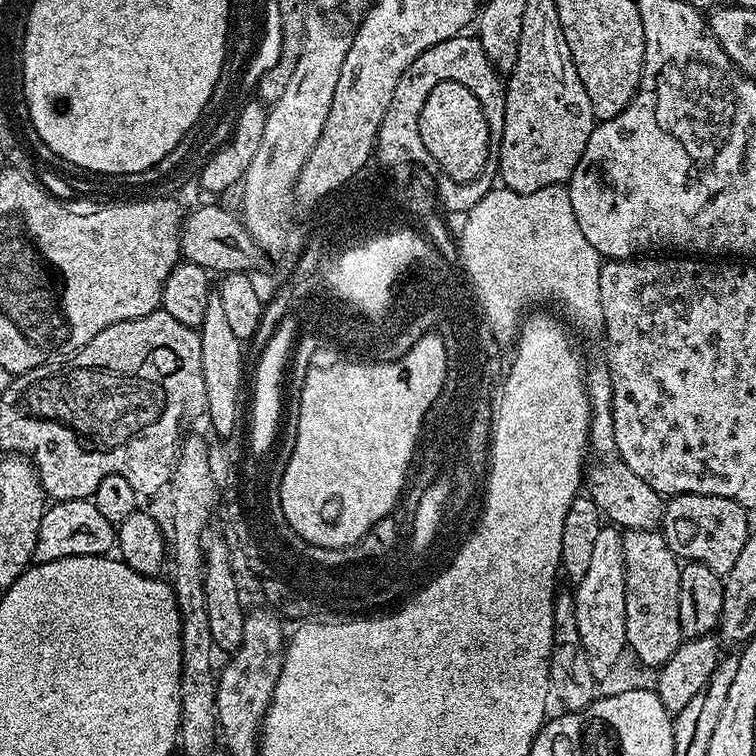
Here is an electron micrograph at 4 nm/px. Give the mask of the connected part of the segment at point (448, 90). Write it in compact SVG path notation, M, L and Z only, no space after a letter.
M447 80L430 90L419 115L423 145L440 172L452 181L476 180L489 156L489 124L481 102L460 82Z

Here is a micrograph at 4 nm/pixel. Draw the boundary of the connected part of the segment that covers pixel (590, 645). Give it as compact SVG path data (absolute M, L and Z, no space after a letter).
M601 527L598 539L594 541L594 555L590 557L590 567L586 578L575 585L576 617L578 634L582 634L582 646L586 646L586 658L590 658L590 670L597 678L604 678L612 672L612 667L626 652L626 578L624 559L620 545L621 533L615 527Z

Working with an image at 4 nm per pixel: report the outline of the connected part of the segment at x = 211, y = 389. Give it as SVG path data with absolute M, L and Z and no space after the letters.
M214 294L206 302L206 318L200 323L200 341L202 342L202 378L204 391L202 400L208 403L208 420L212 428L220 436L228 436L236 428L240 420L240 391L244 388L244 348L245 345L234 334L229 320L226 319L226 309L222 307L222 298Z

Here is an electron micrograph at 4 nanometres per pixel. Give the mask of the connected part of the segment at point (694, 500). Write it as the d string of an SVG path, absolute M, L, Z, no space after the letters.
M706 494L674 496L664 506L664 541L681 561L710 566L714 574L723 578L734 570L734 562L738 562L738 554L742 554L742 546L746 546L750 531L748 516L749 509L730 498Z

